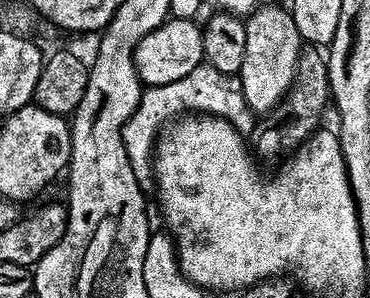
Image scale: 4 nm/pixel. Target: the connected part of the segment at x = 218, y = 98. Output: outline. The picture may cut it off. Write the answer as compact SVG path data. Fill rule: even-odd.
M201 64L193 67L189 75L181 75L181 79L173 79L173 83L161 83L160 85L148 85L144 88L141 99L133 111L131 118L123 128L123 142L125 143L125 155L129 155L129 164L133 166L133 175L137 175L137 183L144 187L150 186L153 181L153 158L155 156L155 143L161 130L168 123L184 115L210 115L223 117L236 127L244 127L253 120L253 114L247 107L247 100L243 94L243 88L238 76L217 71L217 67L209 64Z

